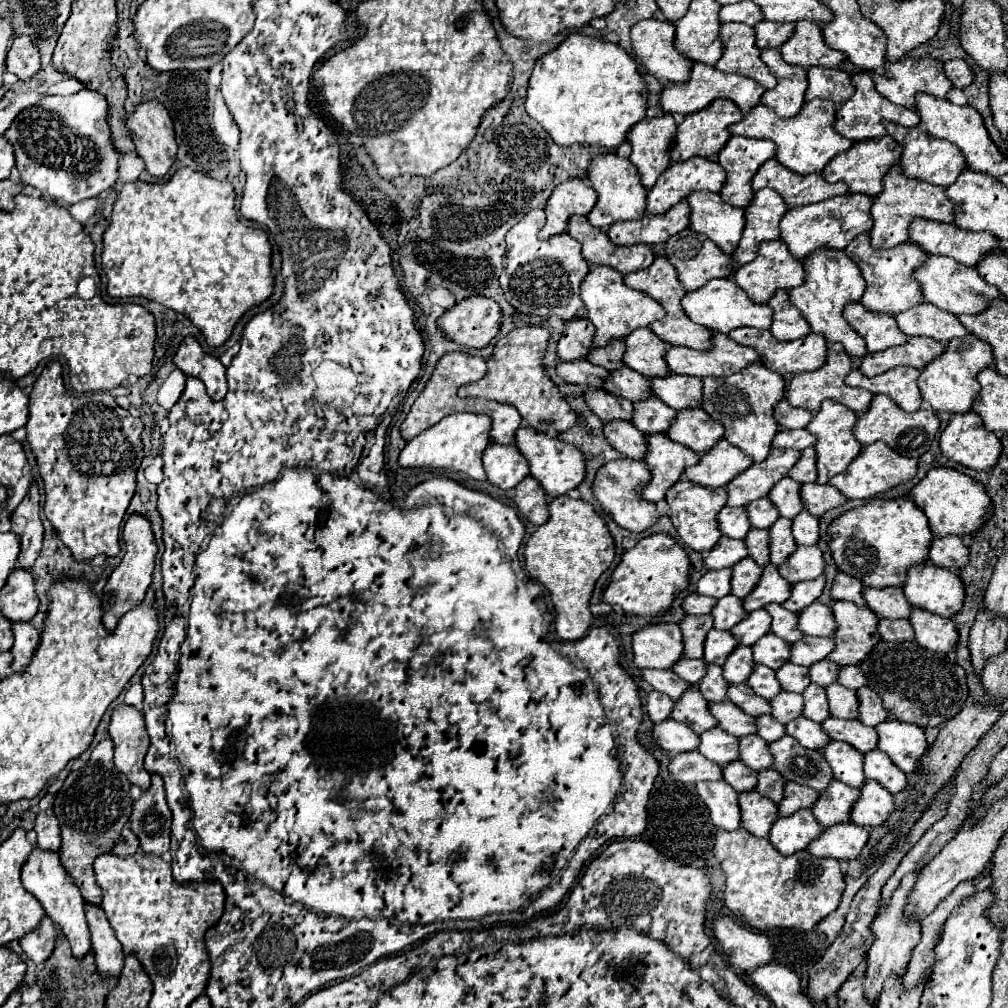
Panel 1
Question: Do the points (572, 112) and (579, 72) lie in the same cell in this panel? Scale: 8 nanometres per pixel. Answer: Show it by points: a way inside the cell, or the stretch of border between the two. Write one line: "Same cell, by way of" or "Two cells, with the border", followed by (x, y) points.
Same cell, by way of (575, 105)

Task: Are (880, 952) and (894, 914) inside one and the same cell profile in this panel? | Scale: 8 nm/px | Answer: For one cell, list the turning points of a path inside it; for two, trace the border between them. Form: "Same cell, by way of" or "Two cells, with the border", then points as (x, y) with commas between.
Same cell, by way of (891, 933)

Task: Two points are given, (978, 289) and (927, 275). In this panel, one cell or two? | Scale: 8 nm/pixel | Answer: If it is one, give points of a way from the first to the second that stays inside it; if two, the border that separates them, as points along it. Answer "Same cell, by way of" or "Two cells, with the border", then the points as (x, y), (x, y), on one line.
Same cell, by way of (965, 279), (955, 280)

